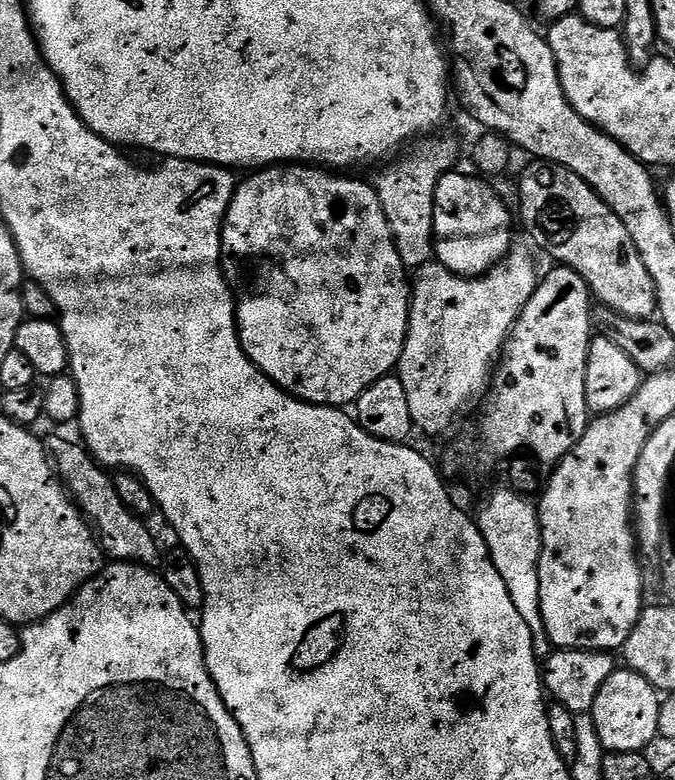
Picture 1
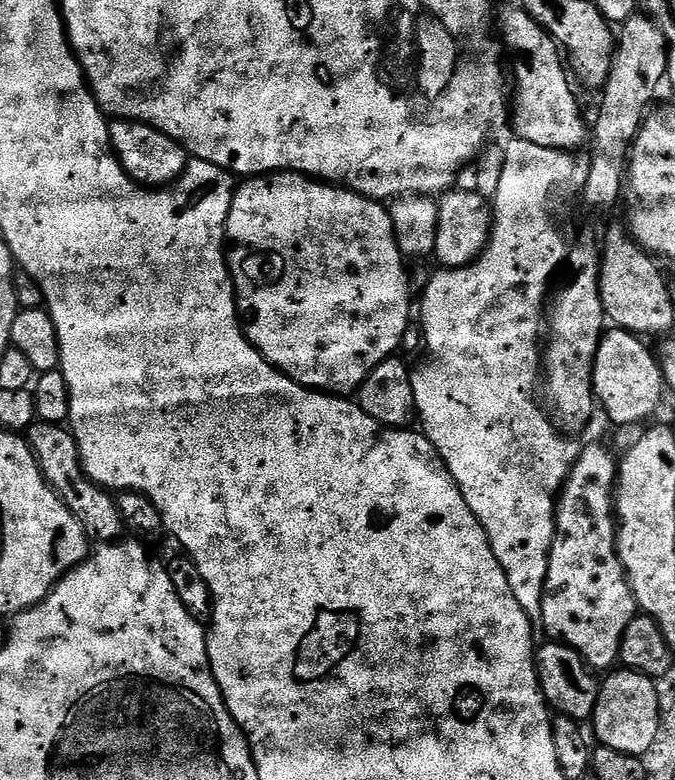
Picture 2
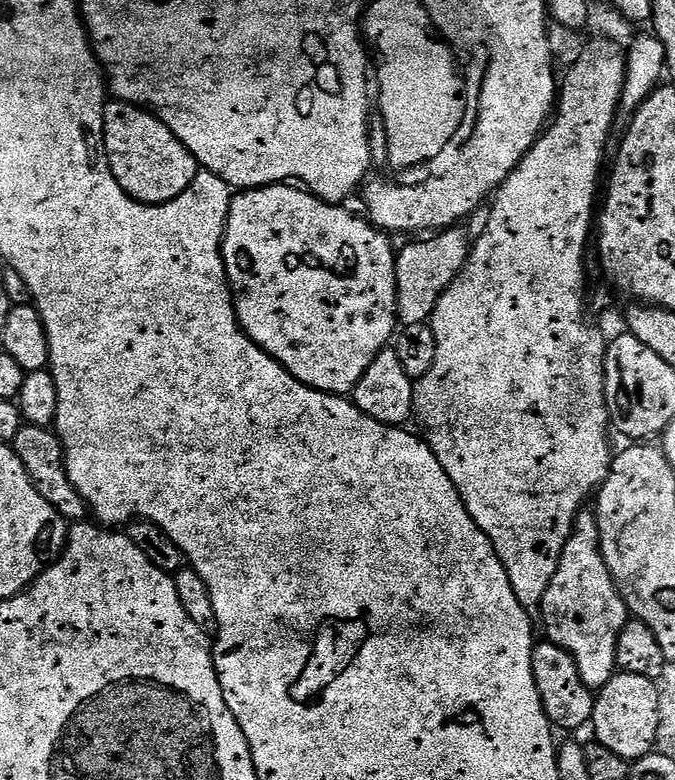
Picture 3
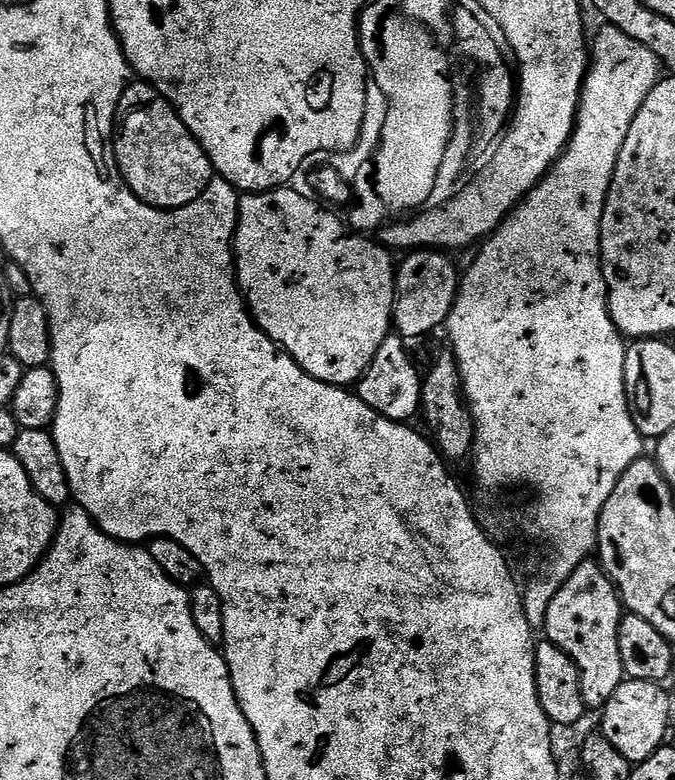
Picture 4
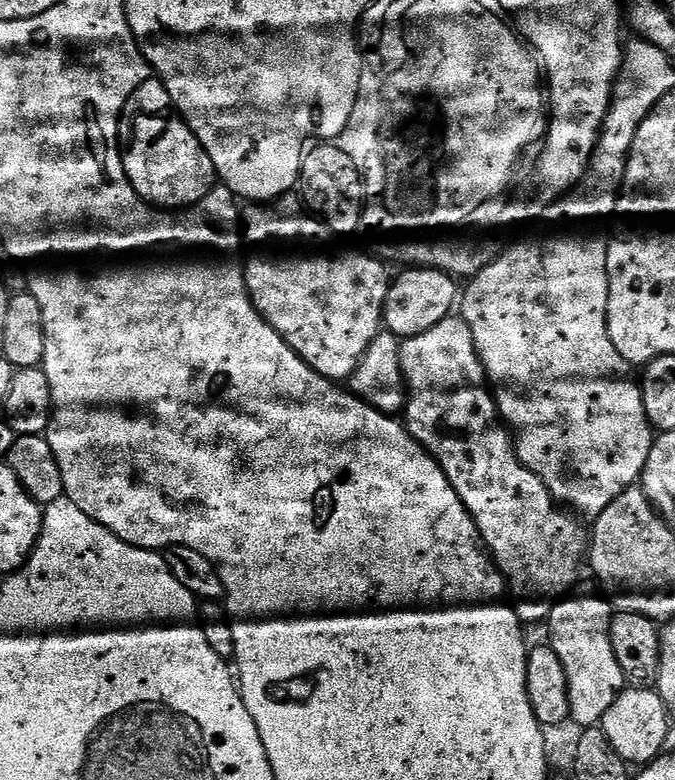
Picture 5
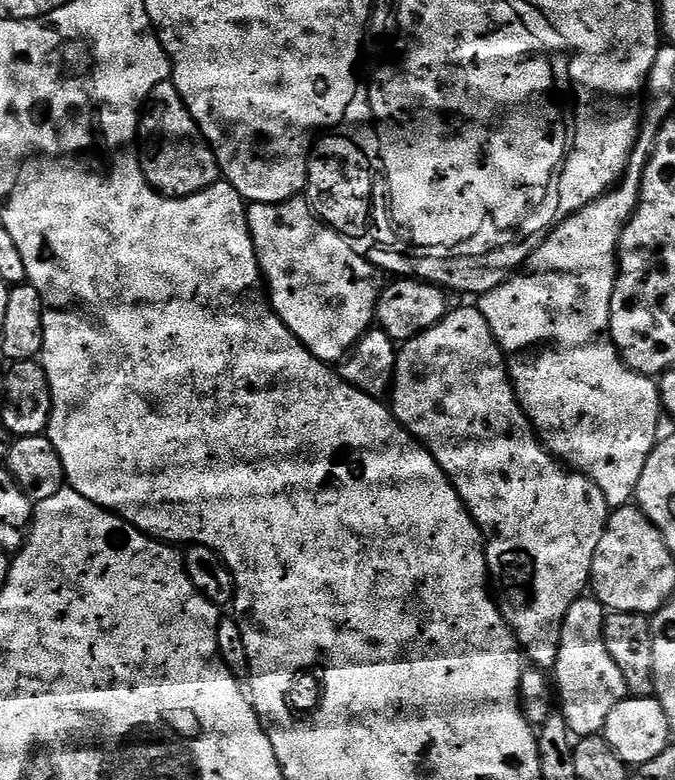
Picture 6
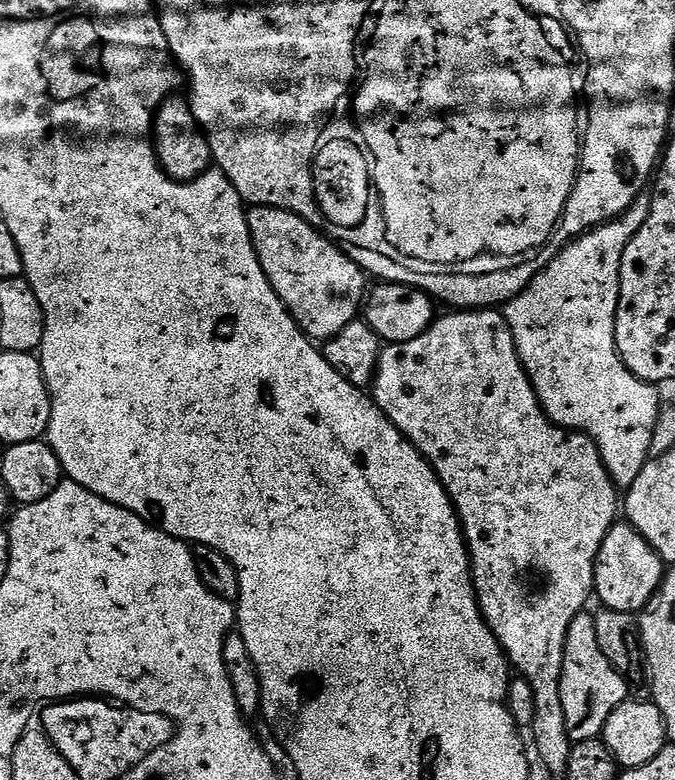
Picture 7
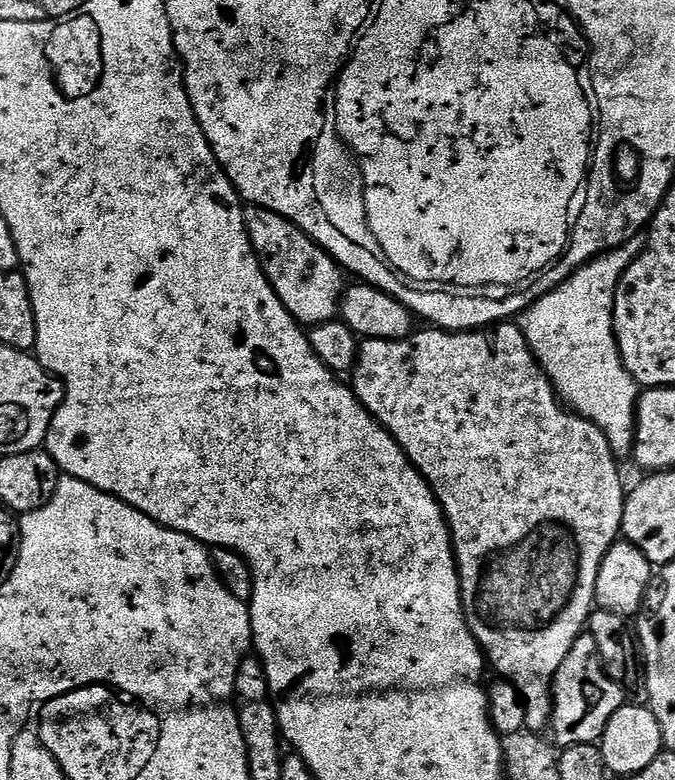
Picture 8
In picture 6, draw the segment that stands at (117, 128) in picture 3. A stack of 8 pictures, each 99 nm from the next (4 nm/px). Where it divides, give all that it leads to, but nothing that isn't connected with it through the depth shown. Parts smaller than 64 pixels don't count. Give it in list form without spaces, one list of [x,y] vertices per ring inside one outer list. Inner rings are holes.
[[[171,86],[155,88],[150,103],[143,109],[138,129],[138,157],[146,182],[165,198],[193,196],[217,183],[222,176],[215,151],[202,143],[182,98]]]

